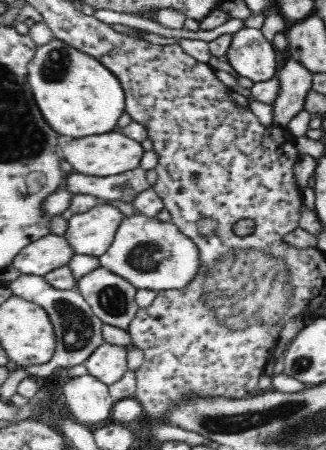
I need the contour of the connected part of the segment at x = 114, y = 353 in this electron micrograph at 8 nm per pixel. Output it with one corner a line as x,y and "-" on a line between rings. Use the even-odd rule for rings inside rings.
104,343
85,363
88,374
110,386
128,372
128,350
124,346

